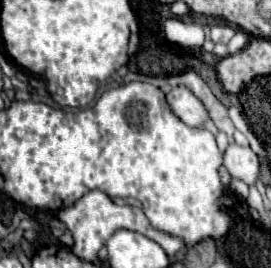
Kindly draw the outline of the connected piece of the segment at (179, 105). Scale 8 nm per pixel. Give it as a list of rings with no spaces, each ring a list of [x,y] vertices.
[[[176,87],[170,93],[166,93],[166,103],[170,111],[190,127],[202,127],[208,119],[208,111],[204,109],[202,101],[194,97],[192,91],[186,87]]]

